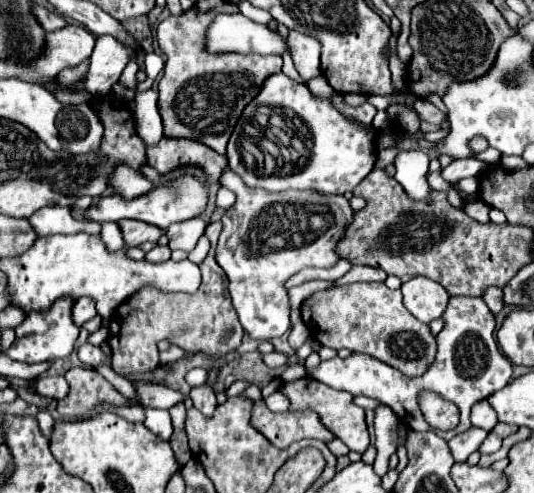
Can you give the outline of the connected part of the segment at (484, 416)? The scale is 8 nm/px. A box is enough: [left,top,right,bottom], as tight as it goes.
[470,400,498,432]

